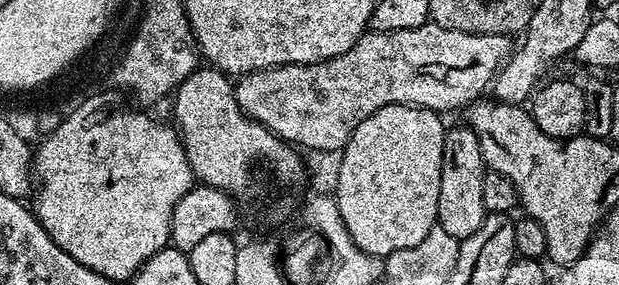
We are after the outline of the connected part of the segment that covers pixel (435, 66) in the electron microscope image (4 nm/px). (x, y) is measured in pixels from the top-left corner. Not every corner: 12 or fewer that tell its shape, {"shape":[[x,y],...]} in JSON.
{"shape":[[431,20],[235,83],[297,148],[341,151],[387,106],[463,111],[507,34]]}

